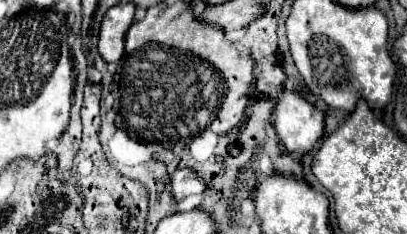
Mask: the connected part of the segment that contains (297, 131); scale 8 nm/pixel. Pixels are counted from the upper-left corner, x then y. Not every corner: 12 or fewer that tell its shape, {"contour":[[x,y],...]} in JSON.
{"contour":[[296,91],[274,107],[274,127],[294,155],[324,133],[324,115]]}

